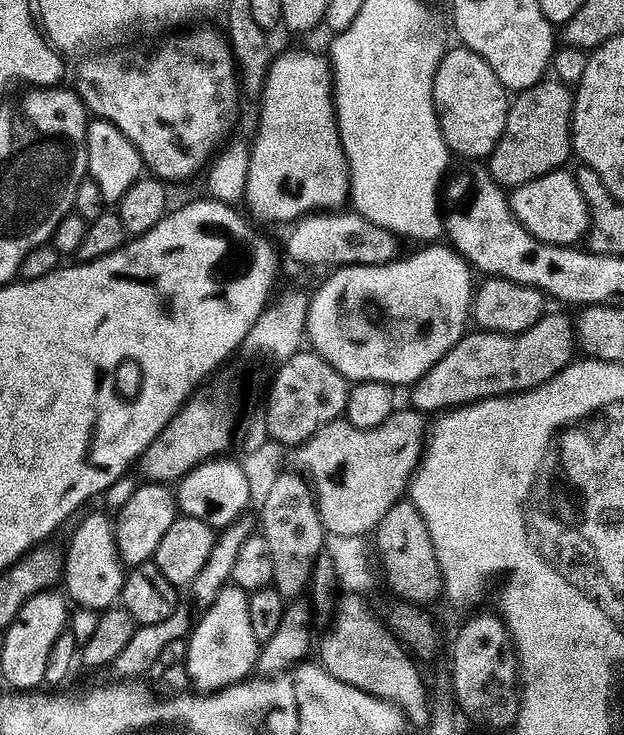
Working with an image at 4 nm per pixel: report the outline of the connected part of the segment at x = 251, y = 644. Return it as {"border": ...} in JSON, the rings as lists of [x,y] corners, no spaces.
{"border":[[[234,583],[225,584],[223,590],[214,598],[214,602],[209,608],[203,609],[199,613],[200,621],[195,621],[191,629],[188,641],[188,659],[186,669],[188,676],[192,679],[192,684],[197,693],[207,694],[217,692],[231,684],[239,684],[242,680],[247,680],[253,675],[256,666],[256,657],[258,655],[258,642],[254,638],[254,629],[250,626],[250,604],[248,602],[248,593],[242,591]]]}

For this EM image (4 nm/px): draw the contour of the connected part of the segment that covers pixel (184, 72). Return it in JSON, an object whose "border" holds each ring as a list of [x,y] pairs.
{"border":[[[223,31],[188,32],[158,45],[149,56],[144,52],[120,51],[124,50],[104,50],[83,61],[80,81],[74,88],[85,109],[97,120],[114,122],[134,142],[151,175],[173,182],[188,180],[195,172],[203,173],[214,153],[225,143],[224,136],[237,127],[242,112],[240,77],[227,35]]]}

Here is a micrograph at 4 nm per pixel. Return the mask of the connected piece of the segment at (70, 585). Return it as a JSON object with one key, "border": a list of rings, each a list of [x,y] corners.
{"border":[[[100,512],[83,516],[79,517],[80,525],[73,530],[72,537],[69,538],[68,544],[66,543],[62,588],[67,599],[75,607],[89,608],[101,613],[119,601],[126,575],[126,565],[118,554],[113,517],[103,516]]]}

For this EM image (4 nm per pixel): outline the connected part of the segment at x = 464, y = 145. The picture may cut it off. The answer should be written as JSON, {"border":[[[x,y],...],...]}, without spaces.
{"border":[[[455,47],[445,51],[436,67],[432,87],[434,110],[449,153],[457,152],[465,161],[483,161],[494,150],[498,138],[502,138],[502,130],[506,130],[510,92],[498,82],[498,74],[490,70],[486,58],[469,48]]]}

